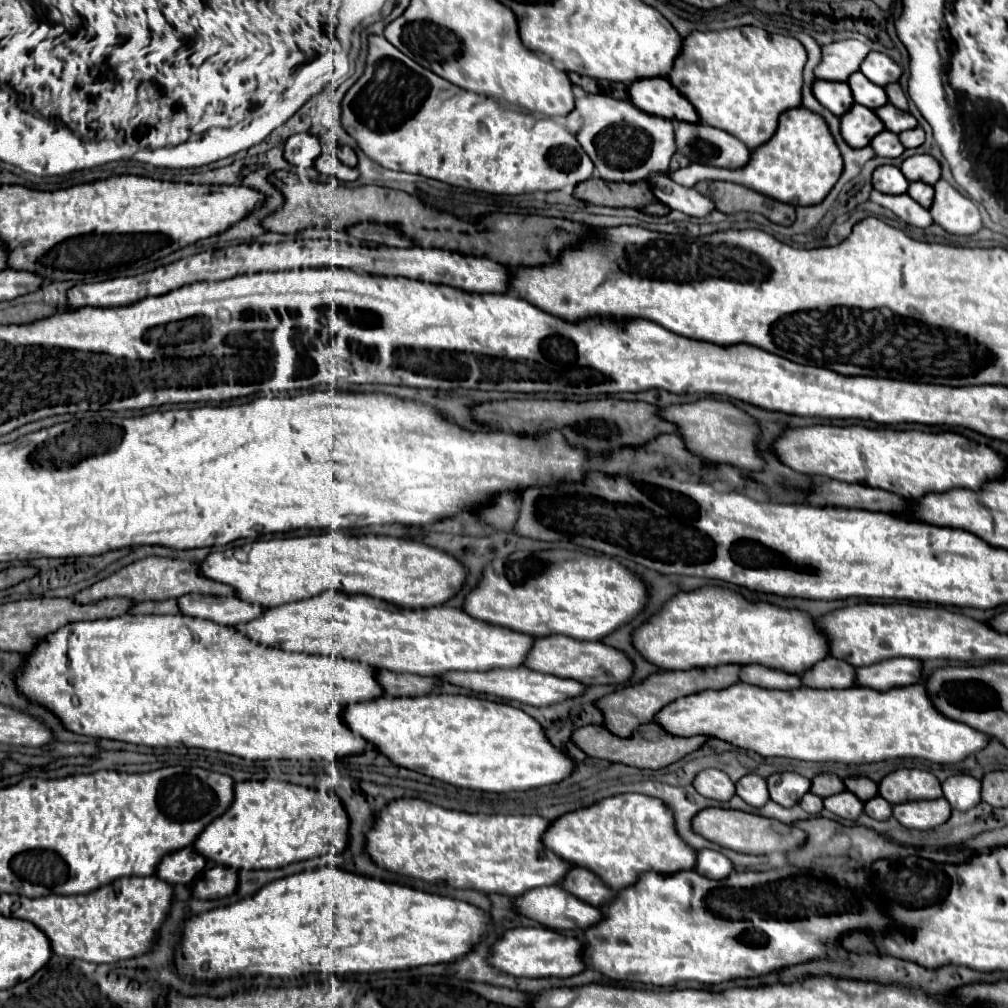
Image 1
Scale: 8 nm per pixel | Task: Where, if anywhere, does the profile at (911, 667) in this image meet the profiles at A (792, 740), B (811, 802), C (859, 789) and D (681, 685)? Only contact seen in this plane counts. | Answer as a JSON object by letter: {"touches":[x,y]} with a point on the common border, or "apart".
{"A":{"touches":[887,689]},"B":"apart","C":"apart","D":"apart"}

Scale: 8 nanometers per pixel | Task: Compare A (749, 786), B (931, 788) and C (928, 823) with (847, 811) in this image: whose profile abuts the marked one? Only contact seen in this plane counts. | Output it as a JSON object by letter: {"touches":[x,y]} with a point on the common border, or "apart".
{"A":"apart","B":"apart","C":"apart"}

